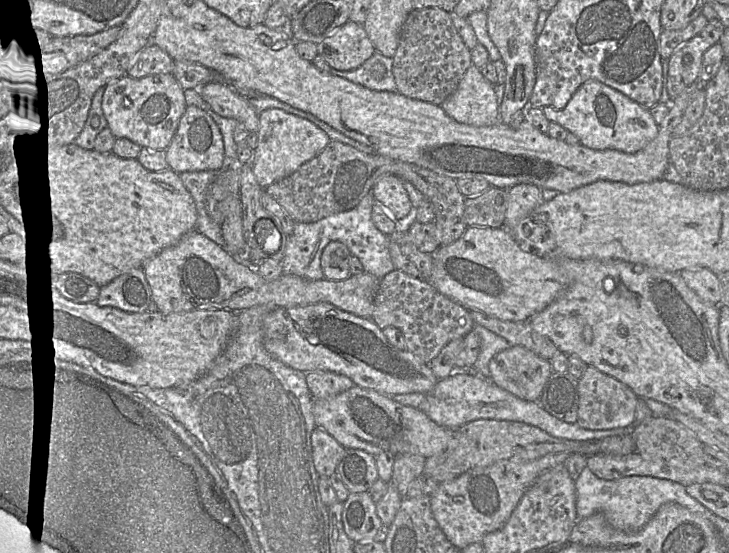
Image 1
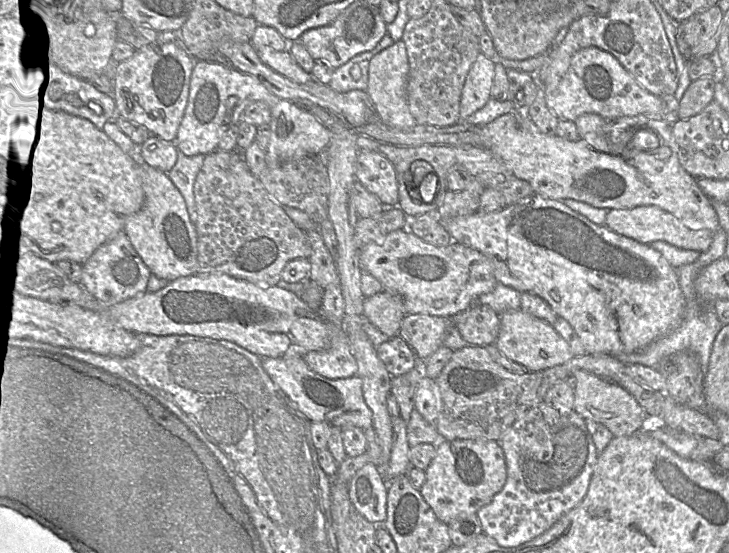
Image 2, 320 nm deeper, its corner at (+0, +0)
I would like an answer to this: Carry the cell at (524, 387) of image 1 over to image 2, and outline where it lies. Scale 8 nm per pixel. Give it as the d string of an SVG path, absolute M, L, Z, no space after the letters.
M520 309L501 314L495 345L505 357L523 365L528 372L538 372L561 365L575 357L569 344L556 332L553 325Z

